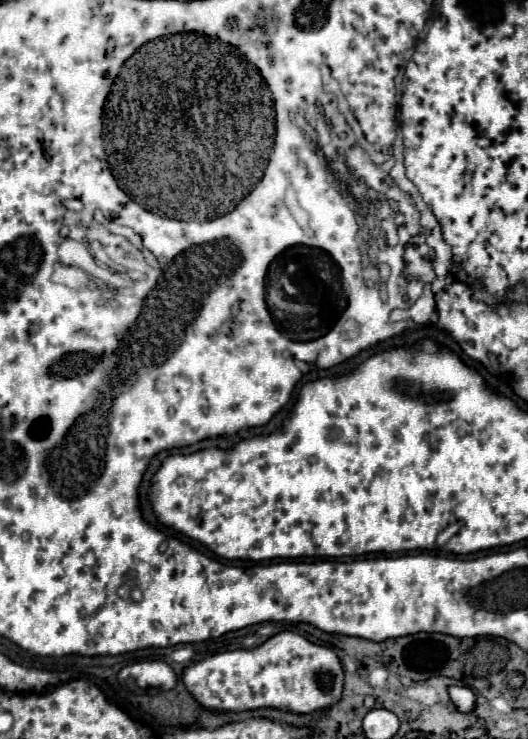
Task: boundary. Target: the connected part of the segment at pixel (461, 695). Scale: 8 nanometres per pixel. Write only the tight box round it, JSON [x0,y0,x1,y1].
[450,687,476,713]

